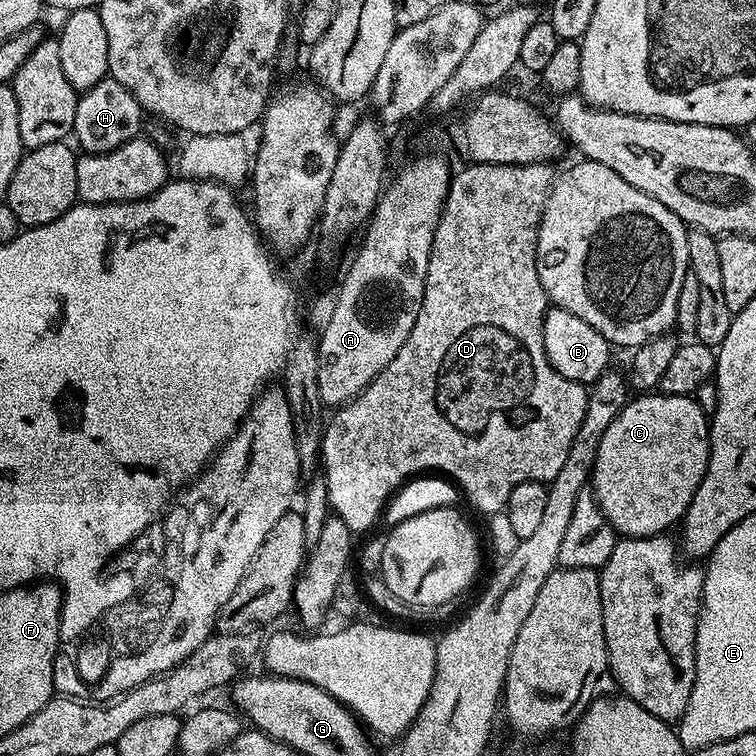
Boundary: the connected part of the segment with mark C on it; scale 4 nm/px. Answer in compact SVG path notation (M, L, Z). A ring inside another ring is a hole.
M640 394L637 398L629 399L623 410L606 426L606 434L602 434L602 442L598 442L598 454L592 467L590 477L590 491L596 497L598 506L604 517L612 523L621 537L630 536L658 536L669 531L668 527L679 525L684 518L684 511L690 506L690 498L694 498L694 490L702 482L702 478L708 469L708 430L710 427L709 413L704 412L698 406L698 402L692 396L666 396L663 394Z

